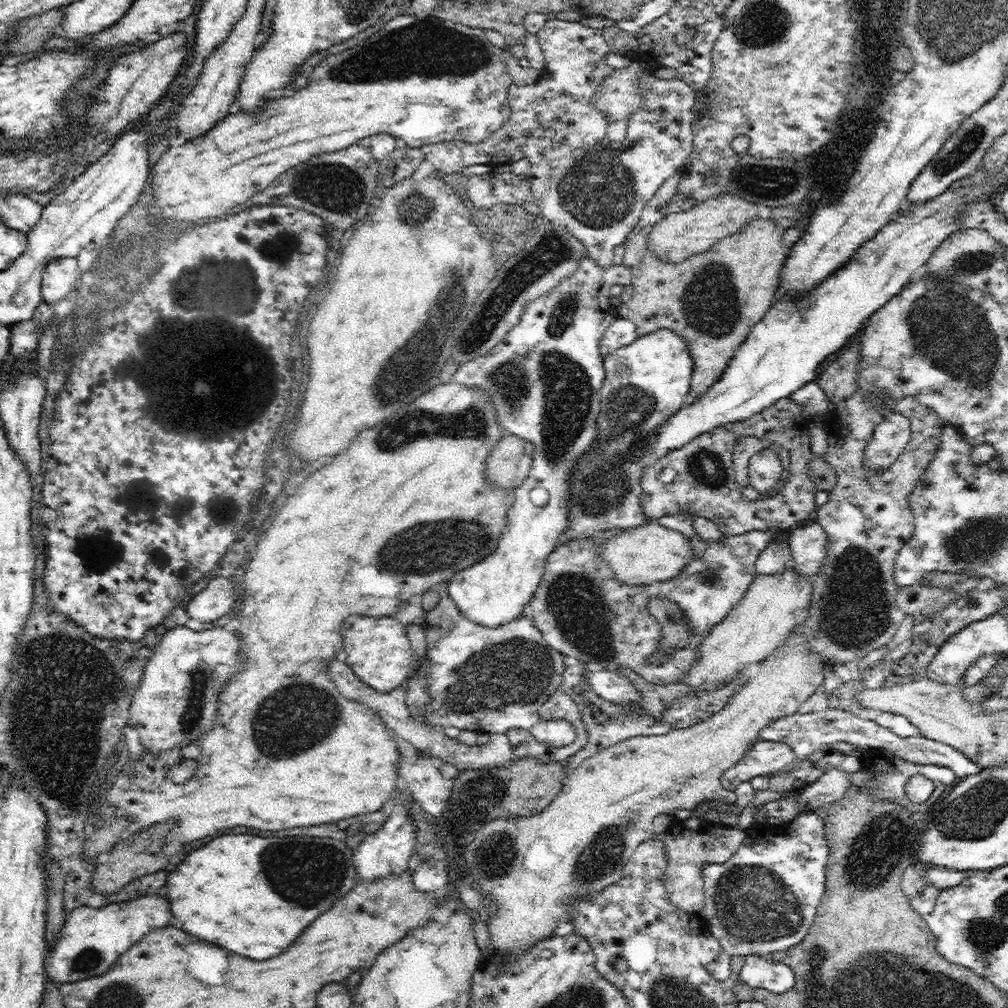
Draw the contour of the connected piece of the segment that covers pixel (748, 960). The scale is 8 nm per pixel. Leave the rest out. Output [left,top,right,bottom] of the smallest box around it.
[739,954,795,994]

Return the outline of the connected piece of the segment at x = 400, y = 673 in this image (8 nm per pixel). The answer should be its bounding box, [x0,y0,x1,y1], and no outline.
[342,616,412,693]

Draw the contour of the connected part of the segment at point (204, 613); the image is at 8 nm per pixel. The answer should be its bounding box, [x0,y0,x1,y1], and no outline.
[187,578,237,622]

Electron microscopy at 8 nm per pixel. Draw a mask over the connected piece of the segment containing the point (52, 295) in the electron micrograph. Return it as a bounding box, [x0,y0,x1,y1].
[42,257,80,304]

